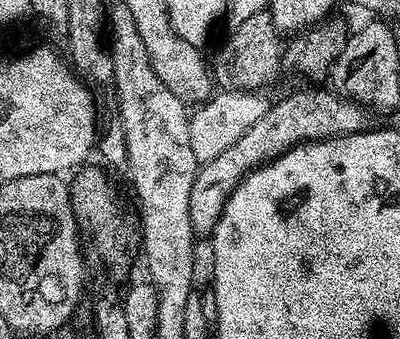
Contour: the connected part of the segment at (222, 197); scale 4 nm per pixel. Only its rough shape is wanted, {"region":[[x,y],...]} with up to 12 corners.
{"region":[[322,86],[271,103],[199,167],[195,233],[247,172],[297,144],[368,132],[375,113]]}

